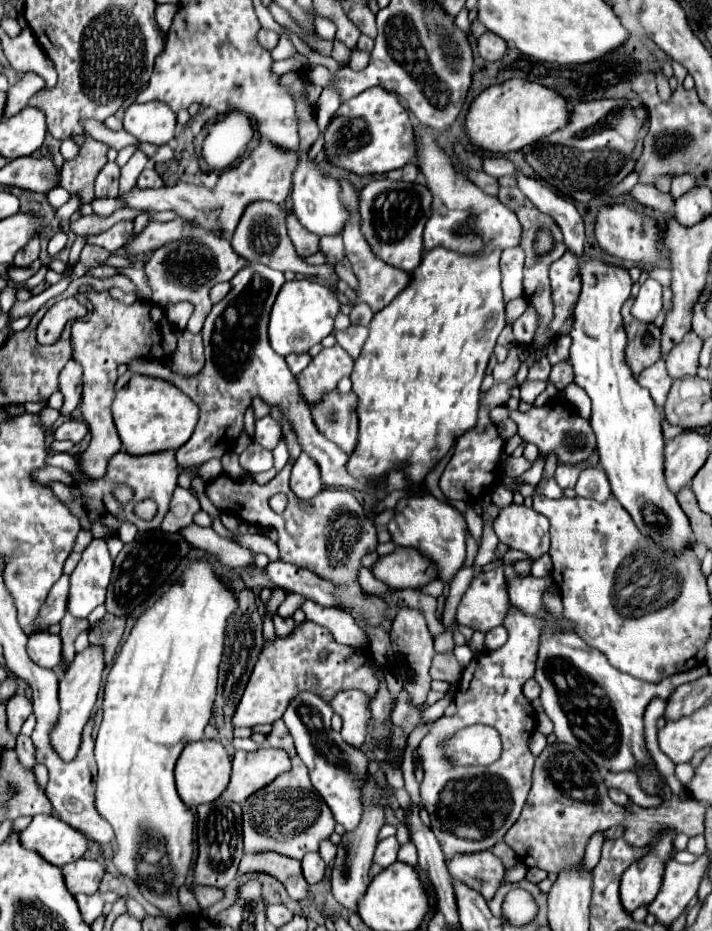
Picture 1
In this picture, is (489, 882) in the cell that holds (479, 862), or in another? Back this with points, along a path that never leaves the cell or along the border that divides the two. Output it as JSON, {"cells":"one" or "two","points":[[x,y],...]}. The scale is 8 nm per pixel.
{"cells":"one","points":[[481,874]]}

